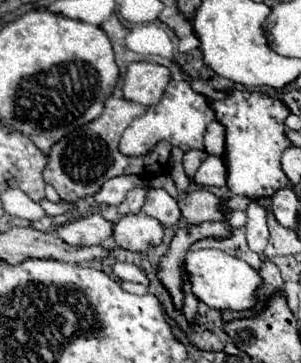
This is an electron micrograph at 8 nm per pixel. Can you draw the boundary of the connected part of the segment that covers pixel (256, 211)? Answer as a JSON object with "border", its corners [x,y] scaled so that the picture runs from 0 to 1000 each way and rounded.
{"border":[[[834,556],[834,567],[821,573],[821,595],[817,656],[824,678],[837,691],[867,700],[877,694],[894,656],[887,584],[854,556]]]}

